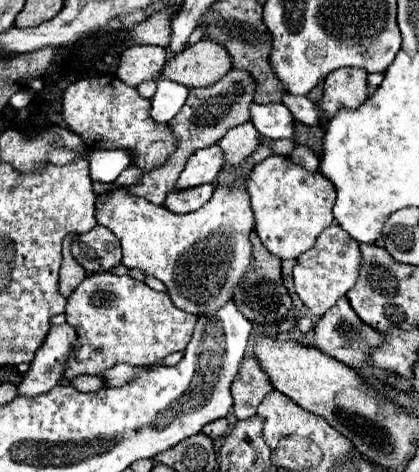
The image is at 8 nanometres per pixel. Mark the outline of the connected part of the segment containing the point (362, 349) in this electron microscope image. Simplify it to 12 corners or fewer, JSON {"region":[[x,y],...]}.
{"region":[[347,296],[315,324],[311,346],[371,370],[367,350],[383,336],[359,320]]}

